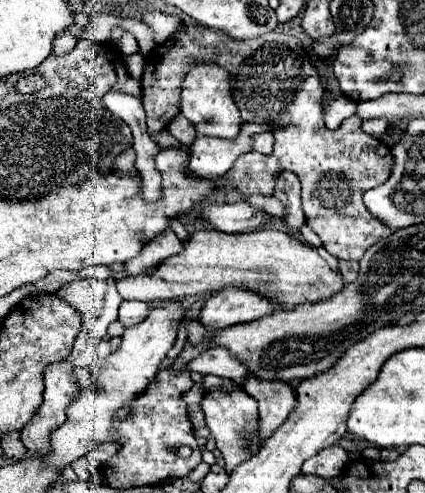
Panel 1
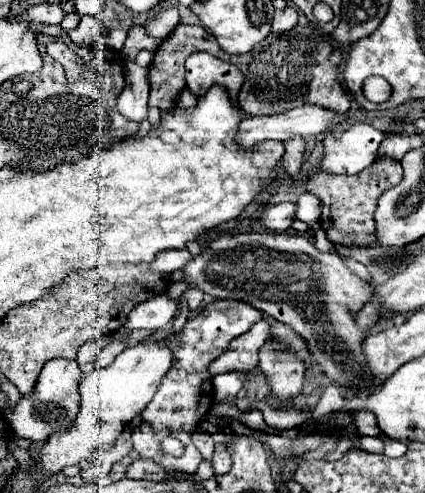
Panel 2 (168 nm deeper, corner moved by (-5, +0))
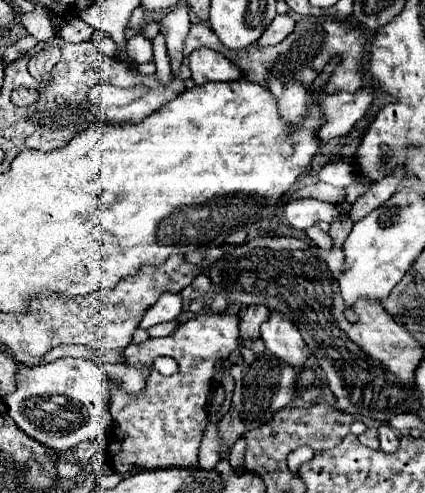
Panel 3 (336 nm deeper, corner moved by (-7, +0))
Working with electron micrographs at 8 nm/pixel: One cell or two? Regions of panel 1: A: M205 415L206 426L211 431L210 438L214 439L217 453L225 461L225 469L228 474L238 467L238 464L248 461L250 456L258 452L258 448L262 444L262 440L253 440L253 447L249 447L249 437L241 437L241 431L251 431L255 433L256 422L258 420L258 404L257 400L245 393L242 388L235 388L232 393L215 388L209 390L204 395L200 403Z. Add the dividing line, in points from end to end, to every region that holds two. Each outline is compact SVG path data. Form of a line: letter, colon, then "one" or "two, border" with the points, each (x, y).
A: one

